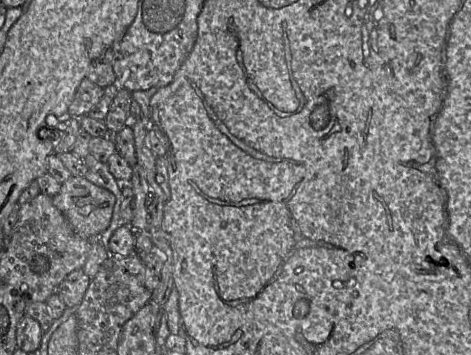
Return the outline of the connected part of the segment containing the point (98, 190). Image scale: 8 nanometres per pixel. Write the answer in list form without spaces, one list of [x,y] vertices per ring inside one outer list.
[[[72,175],[61,184],[61,189],[52,197],[52,202],[79,236],[96,239],[110,225],[116,198],[112,192],[95,185],[84,176]]]

